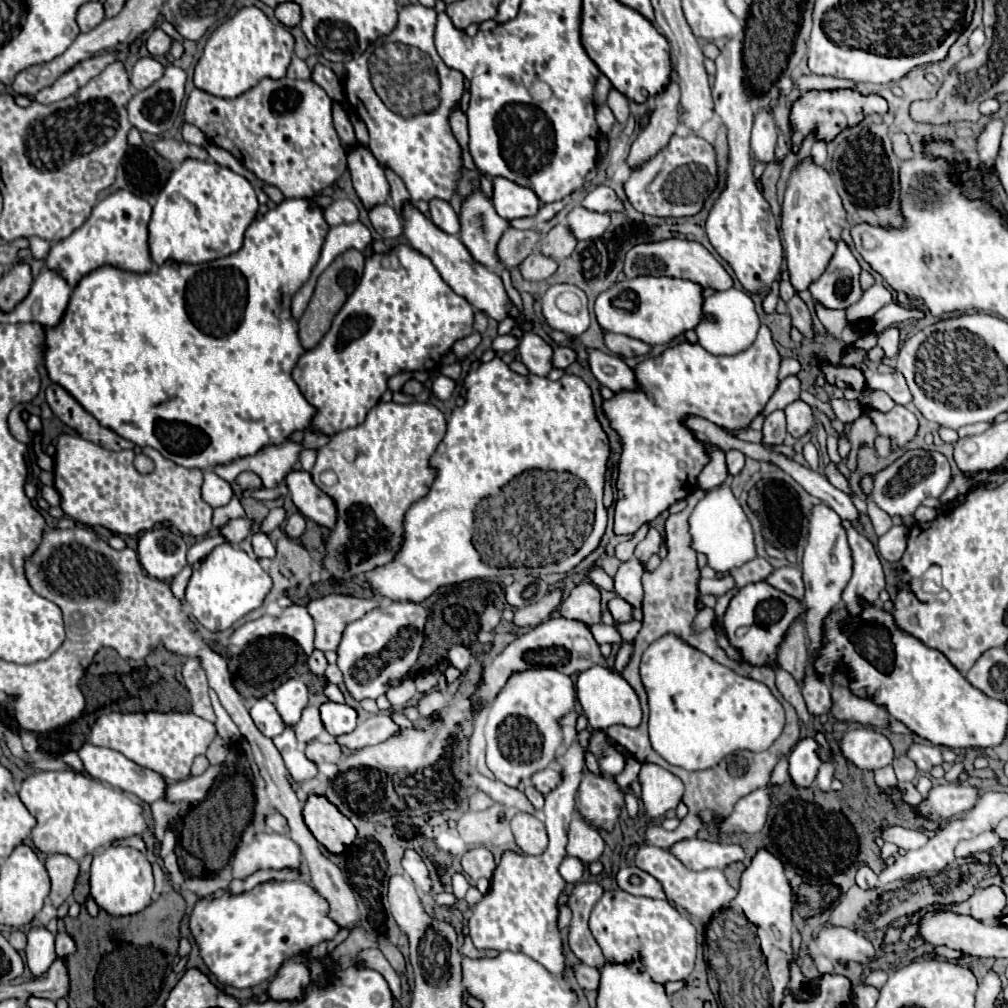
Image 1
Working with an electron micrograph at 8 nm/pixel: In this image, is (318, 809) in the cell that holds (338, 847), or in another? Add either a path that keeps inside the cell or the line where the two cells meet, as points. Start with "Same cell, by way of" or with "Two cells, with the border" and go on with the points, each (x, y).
Same cell, by way of (322, 830)

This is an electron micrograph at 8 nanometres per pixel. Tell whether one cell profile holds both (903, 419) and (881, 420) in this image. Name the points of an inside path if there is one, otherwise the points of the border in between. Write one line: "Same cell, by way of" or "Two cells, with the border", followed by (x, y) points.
Same cell, by way of (892, 417)

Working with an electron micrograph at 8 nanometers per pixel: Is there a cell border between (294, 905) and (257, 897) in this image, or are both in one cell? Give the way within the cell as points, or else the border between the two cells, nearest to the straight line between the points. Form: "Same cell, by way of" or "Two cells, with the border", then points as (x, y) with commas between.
Same cell, by way of (275, 902)

